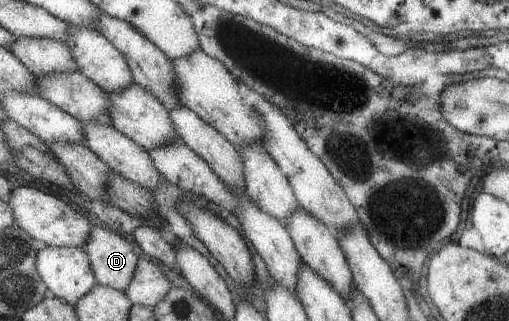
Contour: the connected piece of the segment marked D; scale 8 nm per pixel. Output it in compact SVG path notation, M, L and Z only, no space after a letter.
M97 221L83 249L91 259L91 267L99 284L126 291L137 273L141 259L129 239L123 239L121 233Z

